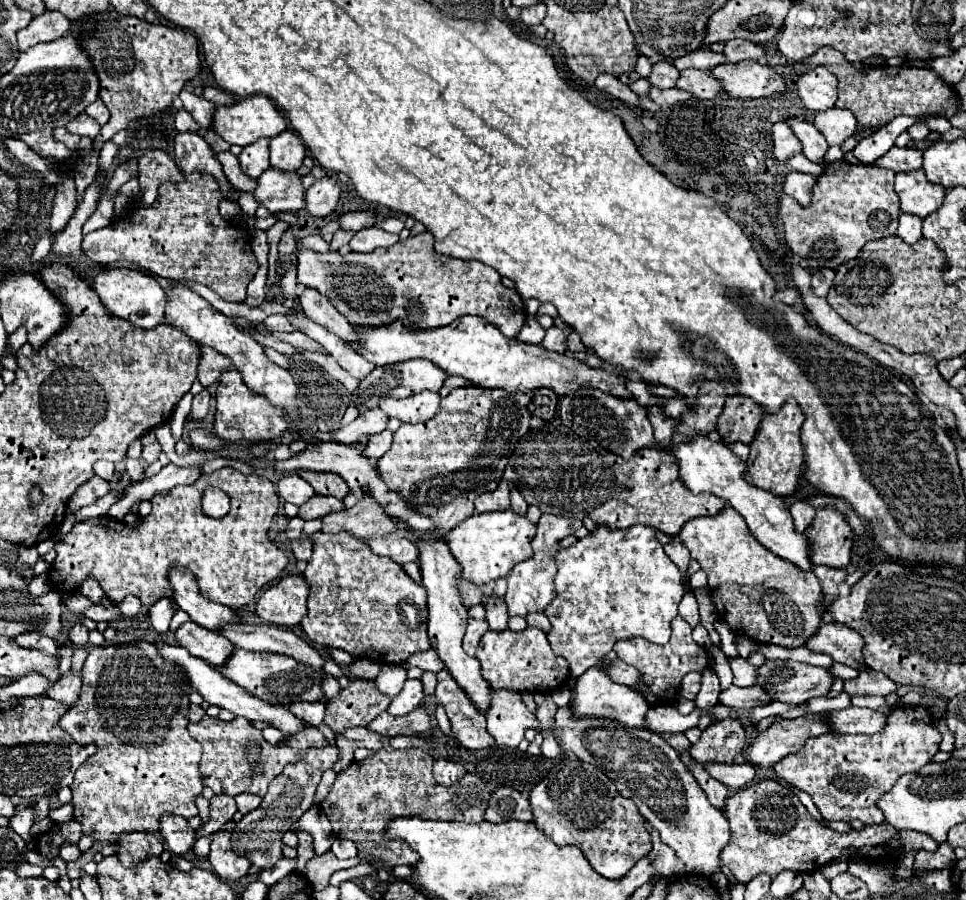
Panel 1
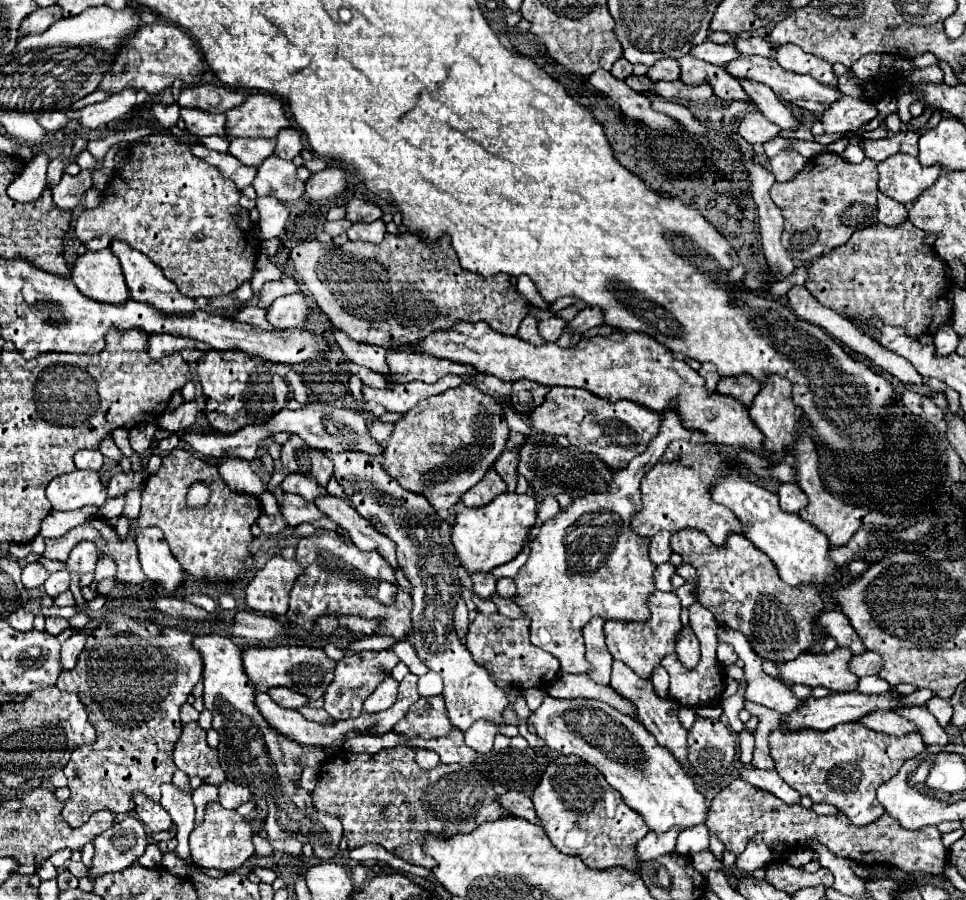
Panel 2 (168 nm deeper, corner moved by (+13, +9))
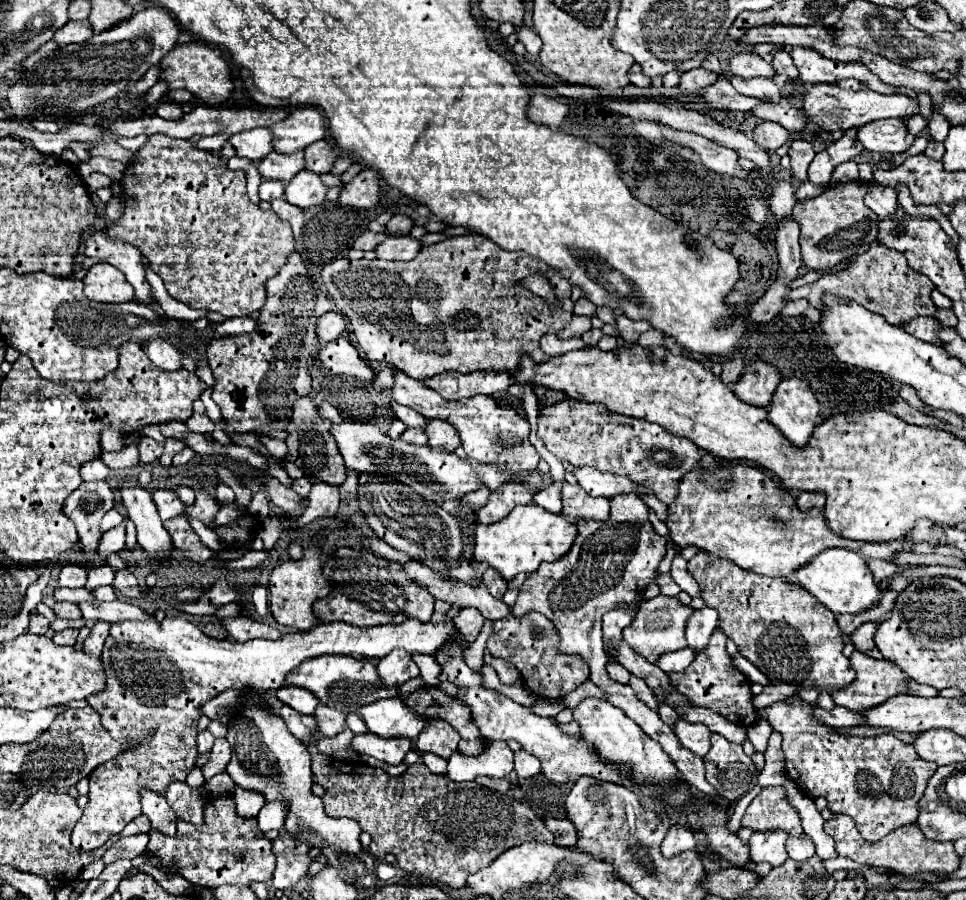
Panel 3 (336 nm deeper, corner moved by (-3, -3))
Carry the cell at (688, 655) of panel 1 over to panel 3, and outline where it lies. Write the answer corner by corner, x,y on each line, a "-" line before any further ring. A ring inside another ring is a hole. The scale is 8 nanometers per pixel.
656,596
656,598
650,598
650,600
644,600
644,604
640,604
640,610
638,614
634,616
632,624
626,626
622,630
622,636
624,636
624,642
640,656
644,656
648,662
656,664
658,658
666,652
672,652
672,650
682,650
686,648
686,638
684,638
684,630
686,630
686,624
688,624
688,618
692,616
694,608
692,606
684,606
680,604
678,598
674,596

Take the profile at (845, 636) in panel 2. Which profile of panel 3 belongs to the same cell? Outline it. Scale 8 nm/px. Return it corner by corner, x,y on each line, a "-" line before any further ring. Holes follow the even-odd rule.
866,622
866,624
862,624
860,628
856,628
856,630
850,634
850,640
852,640
852,644
856,646
856,650
860,650
862,654
868,654
868,656
880,660
882,654
878,652
878,648
874,648
876,644
874,644
874,640
872,640
874,630
876,630
876,622

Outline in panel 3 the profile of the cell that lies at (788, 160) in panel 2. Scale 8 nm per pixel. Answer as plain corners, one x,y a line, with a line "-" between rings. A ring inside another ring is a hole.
794,140
790,144
790,158
792,158
792,176
800,182
808,180
808,166
814,160
816,152
810,142
806,140

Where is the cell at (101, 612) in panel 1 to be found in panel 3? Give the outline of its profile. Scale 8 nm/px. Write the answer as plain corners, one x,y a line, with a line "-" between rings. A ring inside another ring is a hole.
58,602
54,606
54,612
56,612
58,618
80,618
82,616
80,608
76,604
72,604
72,602

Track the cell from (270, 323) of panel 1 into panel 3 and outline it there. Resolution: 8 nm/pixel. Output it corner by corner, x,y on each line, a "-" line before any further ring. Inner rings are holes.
326,312
318,318
318,324
316,324
316,340
322,344
322,342
328,342
328,340
336,340
346,328
346,322
344,322
344,316
338,314
338,312

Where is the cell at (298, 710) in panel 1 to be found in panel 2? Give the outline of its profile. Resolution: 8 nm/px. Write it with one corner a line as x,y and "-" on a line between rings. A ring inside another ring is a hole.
280,686
280,688
270,688
268,694
270,694
270,698
272,698
276,704
280,704
282,708
294,708
294,710
296,710
296,708
308,704
308,698
306,698
304,694
298,694
298,692
294,692
294,690
290,690
290,688
284,688
284,686

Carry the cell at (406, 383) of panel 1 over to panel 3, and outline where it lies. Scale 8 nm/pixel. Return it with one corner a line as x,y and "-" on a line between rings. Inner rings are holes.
488,370
470,372
470,374
442,372
440,376
432,376
422,382
432,390
436,390
446,400
460,400
476,394
488,394
488,396
494,396
496,392
504,394
506,388
514,384
508,372
488,372

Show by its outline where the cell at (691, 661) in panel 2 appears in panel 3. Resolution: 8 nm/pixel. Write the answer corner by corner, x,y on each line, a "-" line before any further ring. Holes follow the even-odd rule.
704,606
702,610
696,610
694,616
688,620
688,628
686,628
688,648
692,648
694,652
702,652
708,646
712,630
716,628
716,620
718,614
712,608

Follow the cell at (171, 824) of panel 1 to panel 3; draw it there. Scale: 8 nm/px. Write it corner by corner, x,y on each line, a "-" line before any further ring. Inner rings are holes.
144,790
140,796
142,796
142,812
150,818
152,828
160,830
166,836
174,836
178,818
174,810
168,806
166,798
150,790

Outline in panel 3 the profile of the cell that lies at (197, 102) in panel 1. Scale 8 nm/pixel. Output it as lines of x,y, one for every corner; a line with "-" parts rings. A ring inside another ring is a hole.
252,128
248,132
240,132
236,136
230,136
228,142
234,146
236,156
244,156
250,160
262,160
272,152
272,134
266,132
266,128

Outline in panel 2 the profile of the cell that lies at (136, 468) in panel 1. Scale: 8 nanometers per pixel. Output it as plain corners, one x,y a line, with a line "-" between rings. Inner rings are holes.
106,436
106,438
100,442
98,450
100,450
106,458
110,458
110,460
120,460
120,456
122,456
122,452
118,450
118,446
114,444
114,440
112,440
110,436

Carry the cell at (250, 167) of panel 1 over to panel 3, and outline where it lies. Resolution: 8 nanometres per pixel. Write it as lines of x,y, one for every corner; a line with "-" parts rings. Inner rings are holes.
270,152
256,166
258,166
258,172
262,174
262,178
290,180
292,176
296,176
296,172
300,172
304,168
304,158
302,158
302,152
294,152
294,154

